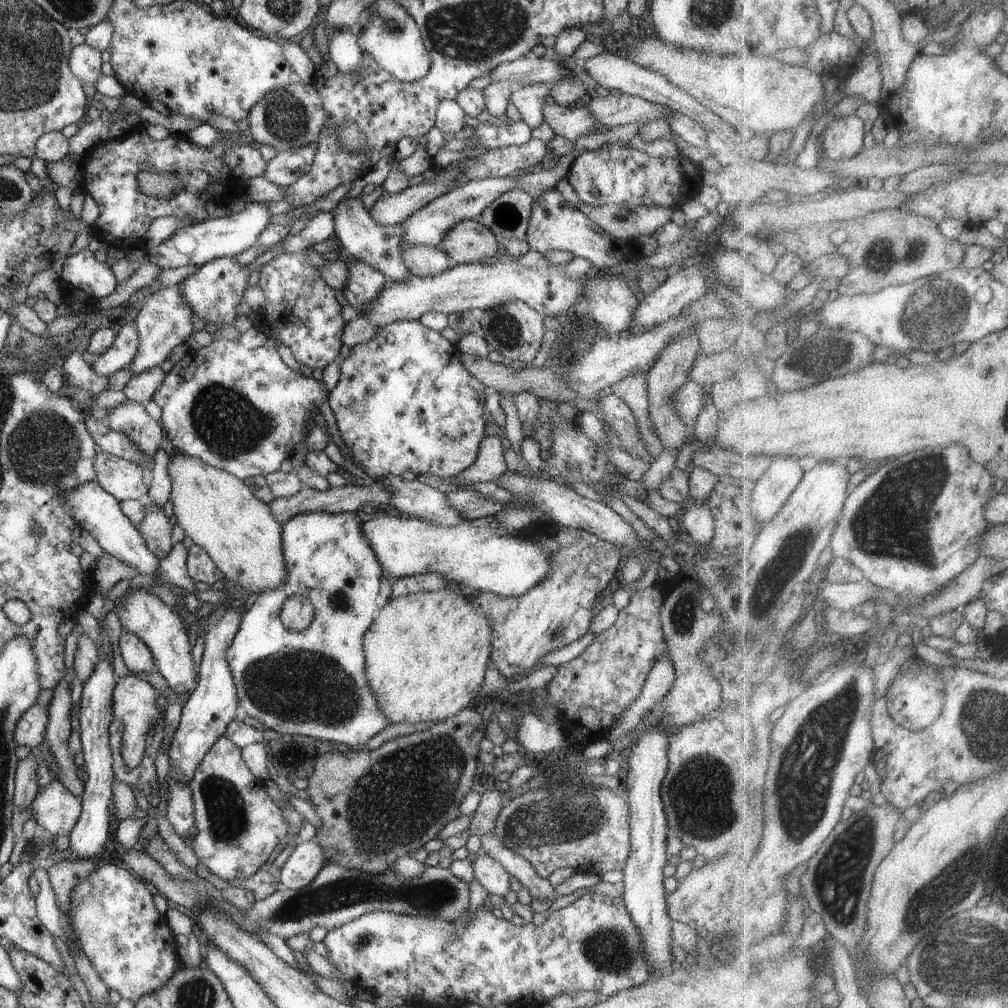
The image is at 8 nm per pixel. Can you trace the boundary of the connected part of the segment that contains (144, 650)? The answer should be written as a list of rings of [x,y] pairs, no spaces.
[[[126,629],[121,630],[118,648],[124,664],[132,674],[136,672],[152,673],[156,671],[155,660],[152,653],[142,640]]]

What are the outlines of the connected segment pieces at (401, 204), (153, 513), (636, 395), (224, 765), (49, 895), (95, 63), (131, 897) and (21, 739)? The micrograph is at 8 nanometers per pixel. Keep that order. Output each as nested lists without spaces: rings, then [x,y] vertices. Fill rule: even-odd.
[[[459,165],[458,169],[438,172],[438,179],[434,181],[424,181],[417,186],[406,187],[402,192],[396,194],[385,194],[376,200],[375,204],[371,207],[371,217],[376,221],[376,224],[382,226],[392,226],[395,224],[403,223],[411,214],[418,212],[422,207],[425,207],[429,202],[432,202],[436,197],[452,190],[455,183],[462,184],[458,181],[463,175],[463,167]]]
[[[144,500],[145,518],[142,521],[141,532],[146,546],[159,559],[166,558],[172,549],[170,536],[172,528],[169,518],[164,515],[163,508],[150,505],[150,502]]]
[[[647,372],[623,378],[620,382],[614,383],[614,386],[612,385],[609,390],[614,390],[614,395],[631,408],[641,432],[641,439],[645,442],[646,448],[651,454],[648,460],[654,460],[665,446],[655,433],[649,415]]]
[[[222,735],[204,755],[188,784],[193,792],[196,835],[191,848],[222,880],[248,878],[262,868],[287,833],[281,808],[268,796],[244,760],[241,748]]]
[[[36,867],[33,875],[39,882],[40,892],[35,899],[38,918],[43,927],[54,937],[62,939],[68,946],[70,940],[60,926],[60,913],[55,892],[52,890],[47,870]]]
[[[86,42],[73,45],[68,60],[72,74],[77,76],[82,83],[91,82],[93,85],[96,84],[96,80],[102,74],[102,57],[97,48]]]
[[[107,863],[98,865],[76,885],[69,906],[69,922],[79,947],[109,990],[116,990],[122,999],[132,1001],[132,1004],[162,988],[182,966],[176,955],[179,947],[176,935],[168,926],[165,915],[154,906],[153,895],[152,888],[123,864]]]
[[[34,703],[16,723],[13,739],[17,746],[28,746],[36,750],[45,740],[45,728],[48,722],[47,708]]]

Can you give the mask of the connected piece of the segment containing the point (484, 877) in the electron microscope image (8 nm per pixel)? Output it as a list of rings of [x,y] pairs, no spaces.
[[[480,851],[472,866],[474,878],[488,893],[504,896],[514,888],[509,872],[492,855]]]

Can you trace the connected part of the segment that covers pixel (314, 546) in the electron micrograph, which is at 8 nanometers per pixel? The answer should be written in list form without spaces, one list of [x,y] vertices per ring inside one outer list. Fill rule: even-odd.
[[[300,513],[288,522],[282,525],[282,550],[285,562],[284,580],[276,588],[264,589],[255,601],[246,608],[246,612],[242,615],[238,632],[233,638],[232,644],[225,652],[225,659],[231,672],[234,684],[236,685],[237,697],[239,705],[244,708],[246,714],[252,718],[256,718],[266,728],[277,733],[288,733],[291,735],[302,735],[316,740],[328,742],[337,742],[338,744],[346,744],[350,748],[358,748],[358,746],[366,746],[366,743],[375,734],[384,730],[390,723],[386,715],[377,707],[375,696],[369,687],[368,681],[365,679],[365,654],[363,649],[363,638],[365,632],[370,628],[375,616],[380,612],[376,598],[380,594],[380,584],[382,584],[383,574],[379,560],[376,558],[375,552],[371,549],[369,542],[362,536],[360,527],[362,522],[358,518],[354,518],[352,513]],[[292,595],[305,596],[311,600],[315,608],[314,620],[310,626],[302,632],[292,632],[288,630],[280,620],[279,612],[282,610],[282,604]]]

